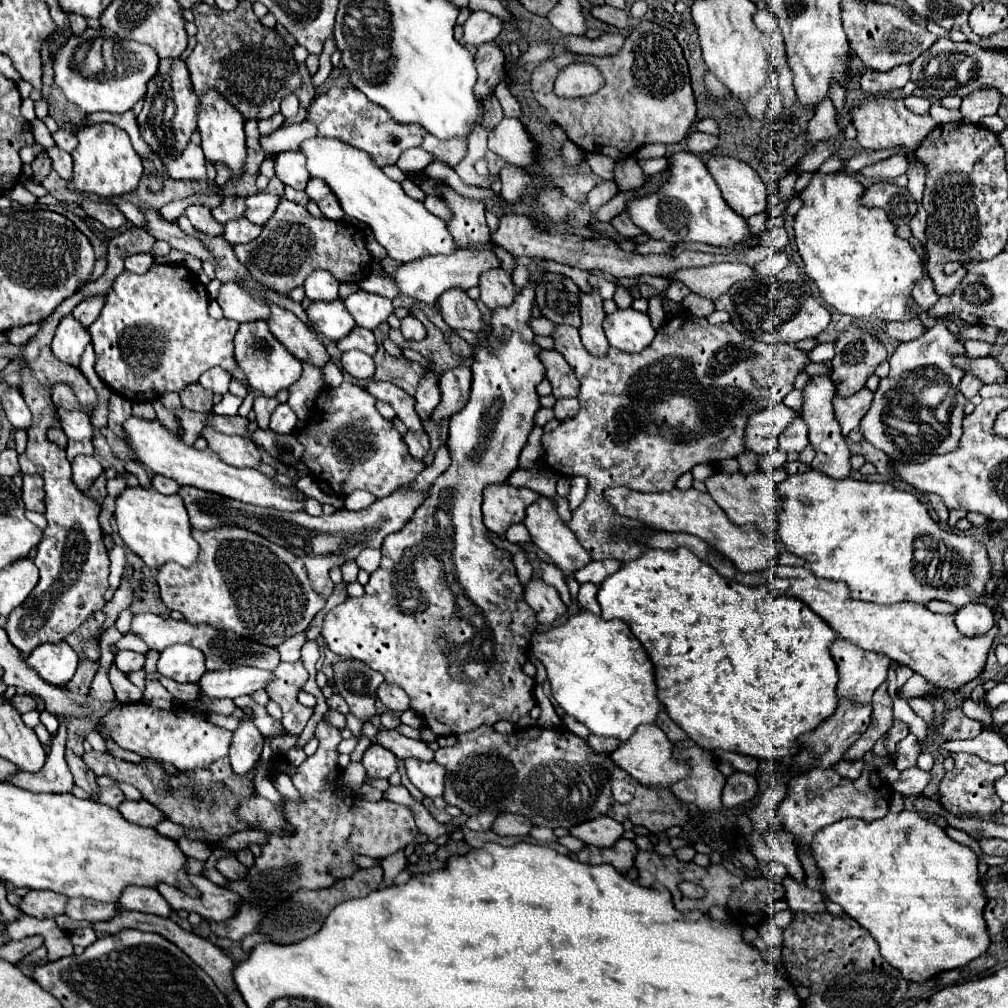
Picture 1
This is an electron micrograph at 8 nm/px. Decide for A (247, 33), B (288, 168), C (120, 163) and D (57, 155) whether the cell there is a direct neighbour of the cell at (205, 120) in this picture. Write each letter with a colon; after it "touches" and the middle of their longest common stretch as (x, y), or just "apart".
A: touches (226, 100)
B: apart
C: apart
D: apart

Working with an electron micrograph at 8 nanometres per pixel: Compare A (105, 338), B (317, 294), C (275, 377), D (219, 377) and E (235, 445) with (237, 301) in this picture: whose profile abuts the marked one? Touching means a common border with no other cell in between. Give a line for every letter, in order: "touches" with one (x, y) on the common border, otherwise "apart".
A: touches (232, 320)
B: apart
C: touches (252, 320)
D: apart
E: apart

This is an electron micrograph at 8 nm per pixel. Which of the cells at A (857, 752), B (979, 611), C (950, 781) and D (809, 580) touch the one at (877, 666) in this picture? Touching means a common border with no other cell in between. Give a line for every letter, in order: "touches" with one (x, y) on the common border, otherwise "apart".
A: touches (876, 689)
B: apart
C: apart
D: touches (866, 650)

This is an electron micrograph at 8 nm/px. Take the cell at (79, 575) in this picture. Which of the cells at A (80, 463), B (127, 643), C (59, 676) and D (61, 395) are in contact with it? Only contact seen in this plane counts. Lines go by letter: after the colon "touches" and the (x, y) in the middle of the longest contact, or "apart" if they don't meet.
A: touches (72, 478)
B: apart
C: touches (48, 642)
D: touches (52, 400)

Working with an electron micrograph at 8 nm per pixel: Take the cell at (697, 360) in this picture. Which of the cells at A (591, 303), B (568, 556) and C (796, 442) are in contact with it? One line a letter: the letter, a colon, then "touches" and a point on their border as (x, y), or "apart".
A: touches (588, 351)
B: touches (580, 541)
C: apart

